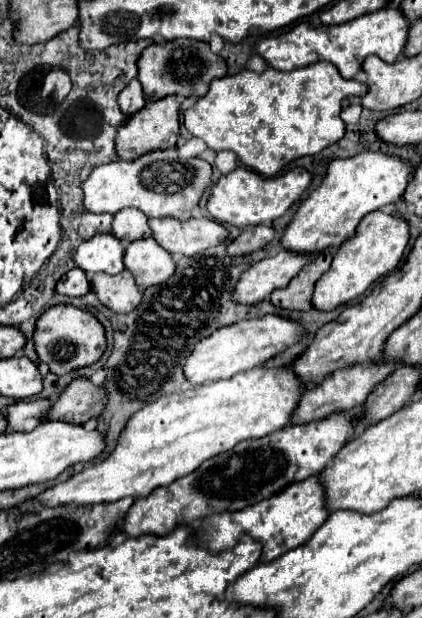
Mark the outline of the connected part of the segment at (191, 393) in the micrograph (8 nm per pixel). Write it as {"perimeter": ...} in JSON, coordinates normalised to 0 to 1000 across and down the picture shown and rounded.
{"perimeter":[[[661,592],[661,595],[600,595],[585,602],[571,602],[552,608],[547,615],[519,615],[505,621],[467,625],[467,628],[443,628],[424,638],[405,641],[382,641],[377,647],[339,657],[310,680],[301,680],[273,728],[239,748],[197,757],[192,764],[173,767],[159,780],[140,780],[126,790],[102,793],[88,806],[97,819],[121,819],[135,822],[140,816],[239,816],[239,812],[273,812],[296,803],[310,806],[339,806],[353,803],[367,790],[396,786],[415,780],[429,770],[443,770],[462,757],[472,757],[486,744],[500,738],[543,731],[557,725],[557,718],[614,706],[633,706],[642,699],[656,699],[661,693],[690,689],[690,660],[699,663],[718,634],[727,634],[727,621],[694,602],[690,592]]]}

